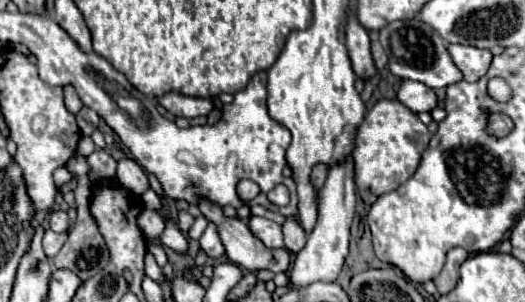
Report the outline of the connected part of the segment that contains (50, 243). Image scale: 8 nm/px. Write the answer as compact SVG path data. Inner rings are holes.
M47 229L43 235L43 251L47 257L55 257L59 253L59 249L63 247L63 243L67 241L68 232L56 233Z

